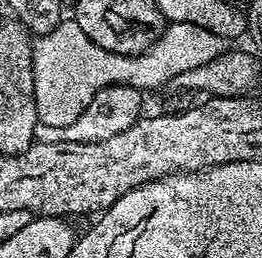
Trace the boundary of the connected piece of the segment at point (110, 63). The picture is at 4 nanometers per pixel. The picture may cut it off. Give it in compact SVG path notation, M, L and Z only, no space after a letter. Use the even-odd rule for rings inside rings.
M72 18L63 19L47 36L37 37L33 45L34 53L31 58L36 114L38 122L44 126L68 126L76 122L76 118L84 114L84 106L92 102L94 95L113 84L143 90L161 89L160 76L166 76L166 70L154 76L134 76L134 68L158 68L160 50L170 50L170 68L183 68L187 72L212 62L212 58L223 55L228 48L227 41L212 34L212 30L204 30L204 26L167 23L156 43L145 52L139 52L137 56L121 56L96 46L96 42L92 42Z

